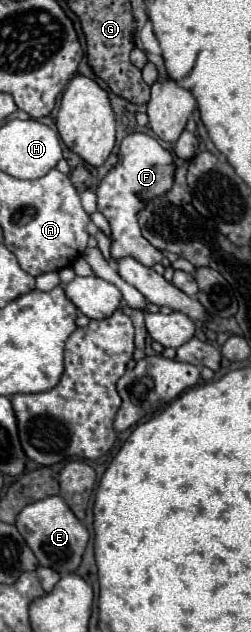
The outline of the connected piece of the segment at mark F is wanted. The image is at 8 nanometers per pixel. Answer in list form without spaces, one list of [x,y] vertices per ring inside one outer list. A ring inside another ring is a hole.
[[[135,132],[127,134],[119,146],[119,160],[113,170],[105,174],[101,184],[95,188],[97,210],[109,220],[111,226],[111,262],[119,262],[125,256],[135,258],[147,268],[153,268],[163,260],[163,252],[157,250],[147,238],[143,238],[139,228],[139,212],[145,210],[149,198],[161,198],[167,194],[175,180],[175,162],[169,150],[165,150],[153,136]]]

